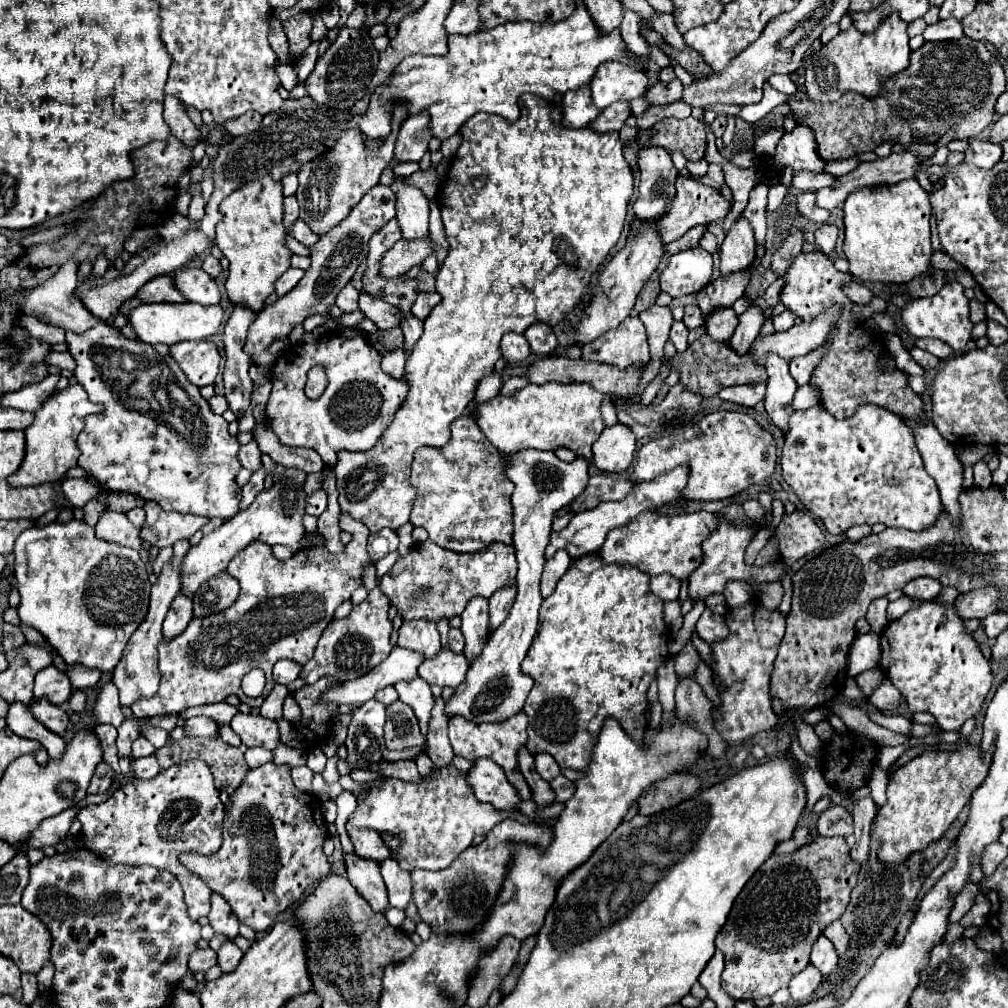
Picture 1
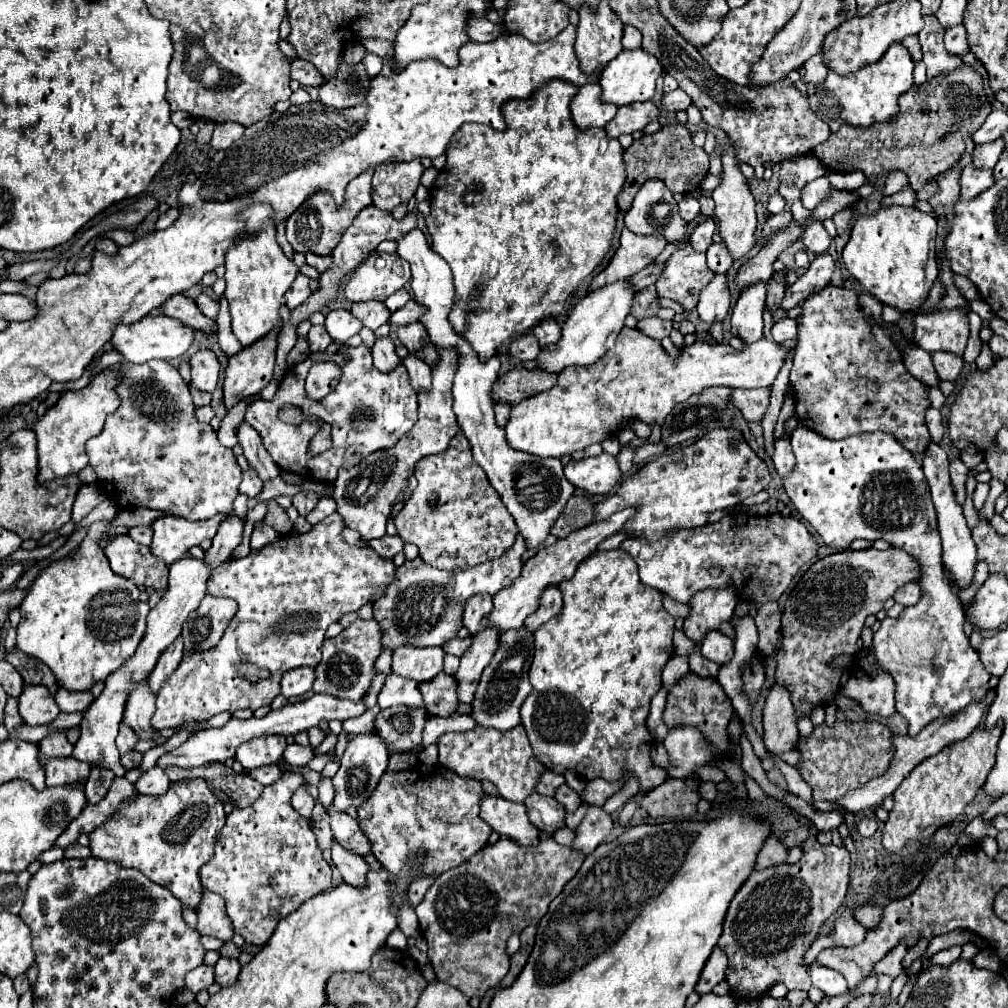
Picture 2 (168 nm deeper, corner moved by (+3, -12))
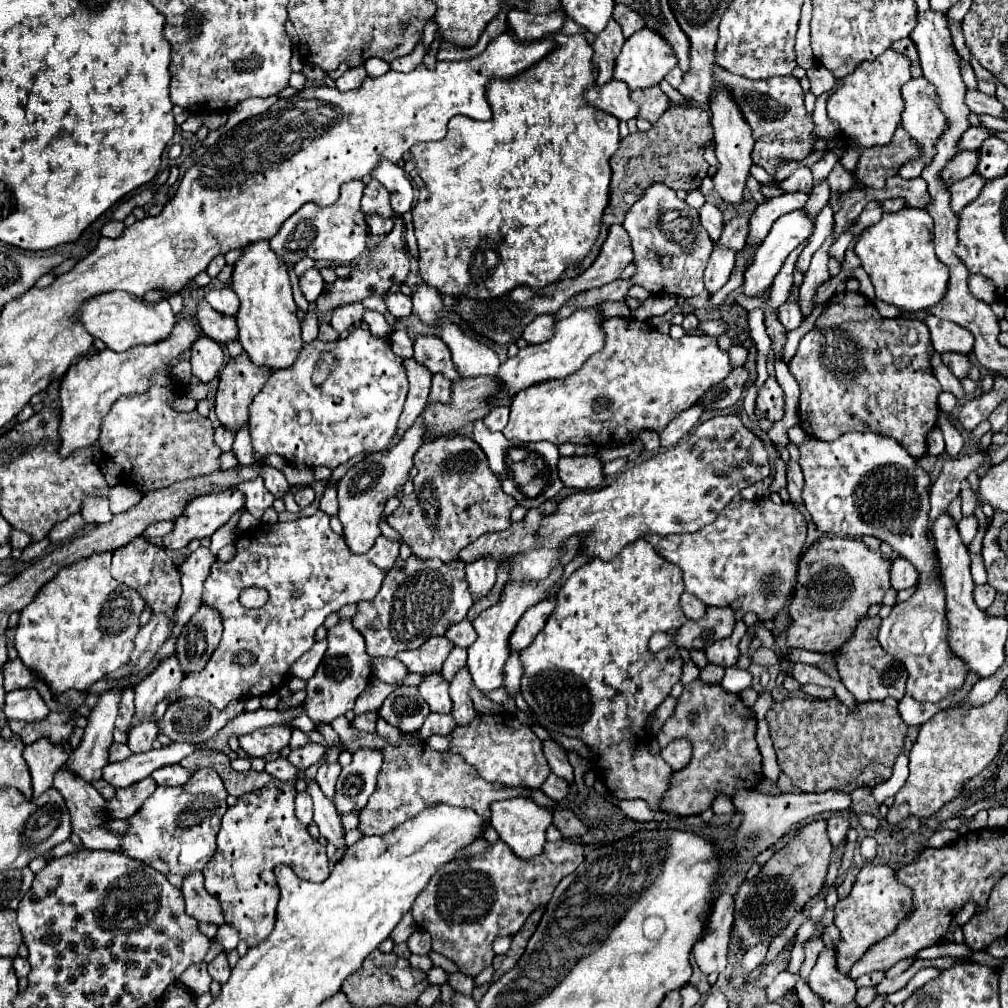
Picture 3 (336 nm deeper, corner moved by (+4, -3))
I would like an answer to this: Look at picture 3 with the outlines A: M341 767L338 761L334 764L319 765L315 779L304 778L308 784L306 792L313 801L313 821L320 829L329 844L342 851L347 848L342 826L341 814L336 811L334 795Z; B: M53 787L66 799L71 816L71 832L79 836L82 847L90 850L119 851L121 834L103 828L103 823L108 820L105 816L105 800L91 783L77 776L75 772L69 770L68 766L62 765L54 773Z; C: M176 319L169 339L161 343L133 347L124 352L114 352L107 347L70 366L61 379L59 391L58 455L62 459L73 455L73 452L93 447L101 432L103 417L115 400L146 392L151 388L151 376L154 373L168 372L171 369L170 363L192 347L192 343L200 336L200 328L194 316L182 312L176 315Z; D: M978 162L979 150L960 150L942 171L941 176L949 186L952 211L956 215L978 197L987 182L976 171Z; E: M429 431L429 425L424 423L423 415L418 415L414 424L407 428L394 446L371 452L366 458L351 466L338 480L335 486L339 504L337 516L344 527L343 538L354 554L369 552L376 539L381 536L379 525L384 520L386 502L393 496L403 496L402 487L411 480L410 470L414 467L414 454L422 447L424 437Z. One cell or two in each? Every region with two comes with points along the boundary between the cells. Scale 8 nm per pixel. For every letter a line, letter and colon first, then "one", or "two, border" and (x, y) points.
A: two, border (315, 779), (321, 792), (332, 803)
B: one
C: one
D: two, border (977, 171), (954, 181), (949, 186)
E: one

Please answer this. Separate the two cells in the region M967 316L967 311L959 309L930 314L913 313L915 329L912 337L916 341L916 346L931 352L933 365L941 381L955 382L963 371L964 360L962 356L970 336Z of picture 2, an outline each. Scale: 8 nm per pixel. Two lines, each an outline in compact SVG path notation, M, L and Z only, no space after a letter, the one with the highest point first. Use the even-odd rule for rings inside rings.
M950 309L930 314L913 313L916 346L927 352L948 351L963 356L970 336L967 311Z
M948 351L932 353L932 361L941 381L955 382L964 368L962 356L956 356Z

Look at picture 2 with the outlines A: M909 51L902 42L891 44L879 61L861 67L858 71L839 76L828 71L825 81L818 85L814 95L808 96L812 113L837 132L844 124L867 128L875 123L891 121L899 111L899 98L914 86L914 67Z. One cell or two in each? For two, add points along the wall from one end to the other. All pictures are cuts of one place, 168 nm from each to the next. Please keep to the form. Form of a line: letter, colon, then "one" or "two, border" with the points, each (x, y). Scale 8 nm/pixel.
A: one

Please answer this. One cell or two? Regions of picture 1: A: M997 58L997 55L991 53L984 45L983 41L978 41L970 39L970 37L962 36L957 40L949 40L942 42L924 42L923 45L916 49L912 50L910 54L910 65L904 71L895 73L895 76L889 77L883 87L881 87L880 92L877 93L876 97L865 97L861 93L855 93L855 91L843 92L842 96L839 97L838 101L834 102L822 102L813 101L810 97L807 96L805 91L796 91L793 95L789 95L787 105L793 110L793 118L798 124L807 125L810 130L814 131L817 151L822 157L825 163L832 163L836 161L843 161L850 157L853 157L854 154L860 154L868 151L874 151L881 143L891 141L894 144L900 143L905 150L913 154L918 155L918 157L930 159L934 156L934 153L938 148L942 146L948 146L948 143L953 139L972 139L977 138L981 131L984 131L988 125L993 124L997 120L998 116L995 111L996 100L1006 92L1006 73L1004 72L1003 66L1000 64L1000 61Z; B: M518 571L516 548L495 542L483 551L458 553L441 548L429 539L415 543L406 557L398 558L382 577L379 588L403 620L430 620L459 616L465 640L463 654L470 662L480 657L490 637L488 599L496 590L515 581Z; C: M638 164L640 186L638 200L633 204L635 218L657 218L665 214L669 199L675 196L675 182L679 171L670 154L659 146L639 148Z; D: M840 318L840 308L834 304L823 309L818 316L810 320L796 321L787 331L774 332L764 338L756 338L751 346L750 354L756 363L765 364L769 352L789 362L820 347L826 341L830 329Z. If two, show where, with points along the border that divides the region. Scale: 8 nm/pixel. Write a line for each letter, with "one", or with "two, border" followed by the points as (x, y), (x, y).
A: one
B: two, border (487, 599), (483, 596), (475, 596), (465, 606), (459, 616)
C: one
D: one

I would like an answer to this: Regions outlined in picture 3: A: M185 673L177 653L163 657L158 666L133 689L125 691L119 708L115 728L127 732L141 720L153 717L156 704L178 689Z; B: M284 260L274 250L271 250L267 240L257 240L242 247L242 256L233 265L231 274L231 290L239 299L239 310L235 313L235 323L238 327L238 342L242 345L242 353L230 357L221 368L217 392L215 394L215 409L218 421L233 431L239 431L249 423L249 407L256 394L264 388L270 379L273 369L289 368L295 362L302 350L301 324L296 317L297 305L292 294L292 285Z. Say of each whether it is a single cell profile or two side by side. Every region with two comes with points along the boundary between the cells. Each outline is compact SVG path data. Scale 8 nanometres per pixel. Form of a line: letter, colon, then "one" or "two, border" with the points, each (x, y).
A: two, border (133, 689), (134, 713), (129, 722), (129, 728)
B: two, border (243, 350), (254, 363), (268, 365), (272, 369)

